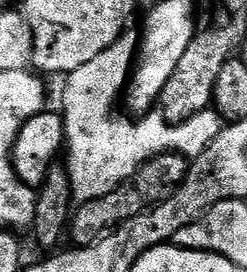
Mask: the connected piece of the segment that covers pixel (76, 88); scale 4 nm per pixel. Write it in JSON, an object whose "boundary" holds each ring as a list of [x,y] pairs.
{"boundary":[[[126,30],[100,54],[96,54],[92,62],[84,62],[80,70],[65,77],[66,89],[62,92],[60,115],[64,160],[66,156],[70,194],[75,205],[104,198],[116,190],[116,186],[135,176],[139,168],[154,156],[174,152],[177,156],[196,158],[219,136],[224,127],[222,117],[214,110],[197,112],[179,124],[169,124],[160,114],[146,114],[141,118],[117,116],[114,113],[114,99],[123,95],[135,54],[135,33],[133,36]]]}

